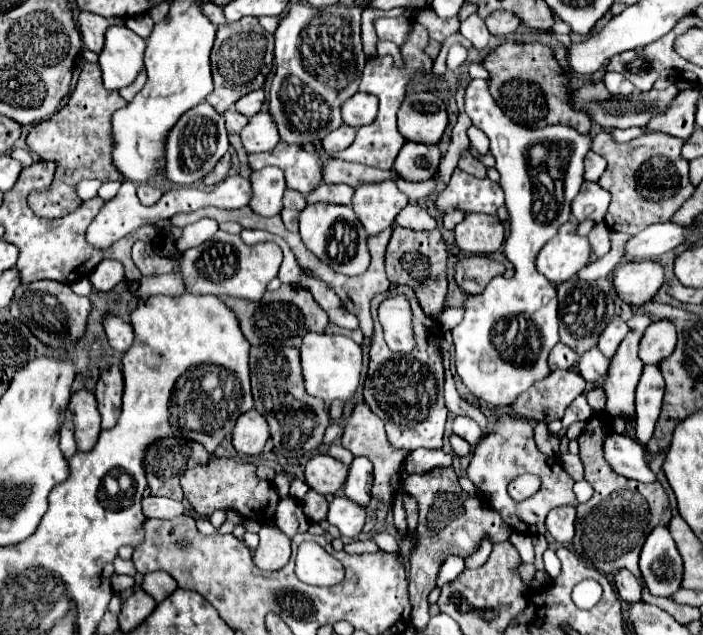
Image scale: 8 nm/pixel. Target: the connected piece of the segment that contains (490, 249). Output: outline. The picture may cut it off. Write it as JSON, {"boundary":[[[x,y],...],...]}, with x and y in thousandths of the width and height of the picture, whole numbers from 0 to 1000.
{"boundary":[[[667,335],[647,357],[647,383],[656,395],[673,402],[698,402],[716,386],[716,351],[707,339]]]}

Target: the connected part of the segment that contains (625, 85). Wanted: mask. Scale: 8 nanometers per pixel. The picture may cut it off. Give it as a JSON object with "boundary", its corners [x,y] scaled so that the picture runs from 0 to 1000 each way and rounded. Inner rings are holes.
{"boundary":[[[863,115],[858,131],[872,153],[895,153],[903,140],[900,131],[895,124],[889,124],[883,115]]]}

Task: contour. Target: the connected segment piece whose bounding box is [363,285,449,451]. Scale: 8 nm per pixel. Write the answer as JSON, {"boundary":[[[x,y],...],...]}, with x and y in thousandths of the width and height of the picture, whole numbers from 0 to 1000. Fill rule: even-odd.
{"boundary":[[[559,452],[528,474],[528,493],[533,506],[533,524],[528,531],[528,572],[516,609],[519,635],[528,641],[528,647],[548,663],[548,679],[559,704],[573,707],[627,707],[630,704],[630,676],[636,663],[636,641],[630,628],[630,603],[633,603],[633,581],[630,581],[630,562],[627,562],[627,518],[622,502],[607,499],[599,490],[599,480],[593,477],[590,458],[585,452]],[[565,461],[579,461],[587,483],[587,512],[590,512],[590,531],[593,543],[582,559],[562,559],[548,534],[542,509],[536,506],[536,480]]]}

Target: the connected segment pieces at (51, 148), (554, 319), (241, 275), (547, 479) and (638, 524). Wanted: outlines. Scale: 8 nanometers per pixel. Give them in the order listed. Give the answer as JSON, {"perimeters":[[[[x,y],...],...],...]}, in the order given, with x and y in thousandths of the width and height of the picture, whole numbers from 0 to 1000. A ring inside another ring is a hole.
{"perimeters":[[[[121,99],[110,137],[98,153],[95,165],[81,175],[73,187],[58,191],[38,213],[38,225],[44,238],[55,244],[61,254],[81,254],[78,282],[70,301],[50,301],[41,307],[41,323],[58,342],[81,345],[90,342],[110,326],[115,326],[115,313],[107,304],[107,291],[118,282],[144,282],[144,285],[175,285],[175,276],[161,263],[158,238],[161,238],[161,206],[158,206],[158,181],[161,175],[178,169],[178,156],[166,143],[152,143],[144,131],[144,109],[138,99]]],[[[673,124],[661,146],[661,175],[673,197],[698,222],[698,241],[707,254],[713,294],[718,301],[718,326],[724,329],[727,367],[718,380],[718,402],[733,417],[727,439],[698,439],[684,465],[673,465],[661,477],[659,506],[642,521],[647,543],[647,578],[659,606],[681,628],[704,638],[727,638],[738,619],[750,616],[761,600],[781,591],[778,559],[795,540],[792,458],[761,427],[761,405],[770,389],[792,370],[795,354],[812,342],[812,317],[829,288],[829,247],[841,235],[841,213],[824,213],[815,200],[784,197],[775,203],[747,203],[733,197],[701,159],[693,128]],[[764,225],[809,228],[809,254],[792,260],[787,301],[764,301],[755,285],[752,235]]],[[[309,364],[303,376],[263,395],[252,411],[220,405],[218,395],[203,392],[203,380],[189,386],[189,411],[203,433],[235,433],[235,430],[257,430],[263,455],[269,461],[303,461],[303,465],[326,465],[343,468],[354,474],[371,474],[380,458],[383,443],[388,443],[397,430],[403,398],[391,383],[368,383],[349,386],[340,370],[329,370],[320,364]]],[[[718,654],[710,660],[707,676],[676,704],[670,729],[664,735],[664,751],[673,754],[673,764],[684,773],[684,786],[713,811],[718,827],[724,827],[727,833],[733,833],[738,839],[772,843],[775,839],[775,811],[787,798],[821,795],[821,786],[815,776],[818,757],[801,742],[792,720],[778,720],[778,717],[767,713],[761,694],[758,694],[758,672],[741,657],[733,660],[727,654]],[[744,745],[761,745],[764,751],[770,751],[772,761],[770,761],[770,770],[758,783],[735,792],[724,783],[721,764],[727,761],[727,754],[733,754],[735,748],[744,748]]],[[[852,650],[835,660],[832,676],[824,685],[824,720],[832,735],[832,754],[841,761],[846,776],[835,792],[821,795],[815,861],[818,871],[835,880],[846,896],[858,902],[895,896],[915,918],[909,899],[909,871],[920,843],[935,827],[952,824],[954,817],[952,786],[937,757],[906,761],[869,742],[869,735],[861,729],[858,720],[858,694],[861,685],[866,685],[869,669],[872,669],[872,657],[866,657],[863,650]]]]}

